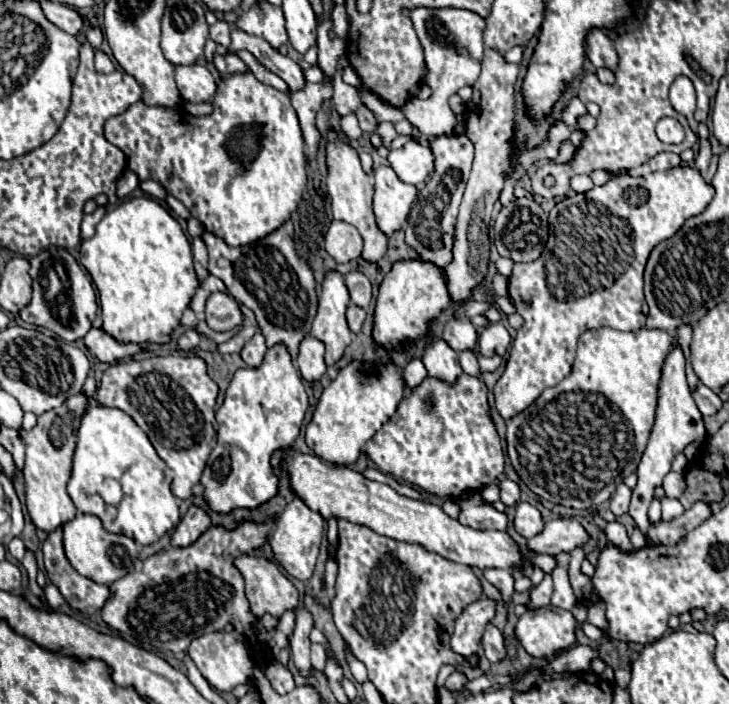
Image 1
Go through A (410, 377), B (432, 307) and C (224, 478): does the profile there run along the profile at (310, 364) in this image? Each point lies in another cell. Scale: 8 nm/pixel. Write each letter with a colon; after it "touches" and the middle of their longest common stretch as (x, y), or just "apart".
A: apart
B: apart
C: touches (297, 370)

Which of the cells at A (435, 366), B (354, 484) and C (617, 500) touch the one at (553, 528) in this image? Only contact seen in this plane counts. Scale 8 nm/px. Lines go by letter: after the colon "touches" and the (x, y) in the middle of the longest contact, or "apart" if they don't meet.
A: apart
B: touches (538, 553)
C: apart

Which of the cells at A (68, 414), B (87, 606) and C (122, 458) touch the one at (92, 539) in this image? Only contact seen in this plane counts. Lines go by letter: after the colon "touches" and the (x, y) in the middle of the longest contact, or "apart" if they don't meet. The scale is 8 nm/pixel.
A: touches (70, 520)
B: touches (73, 567)
C: touches (110, 531)

